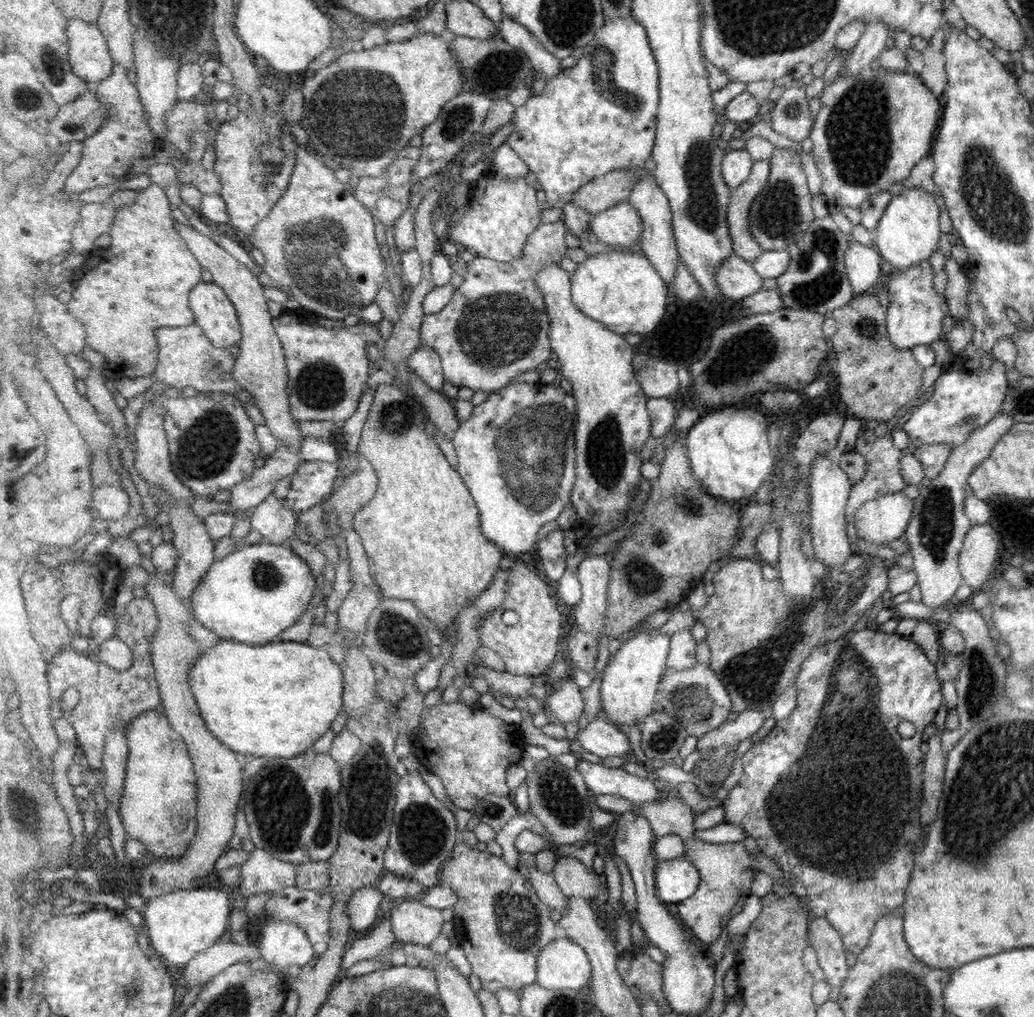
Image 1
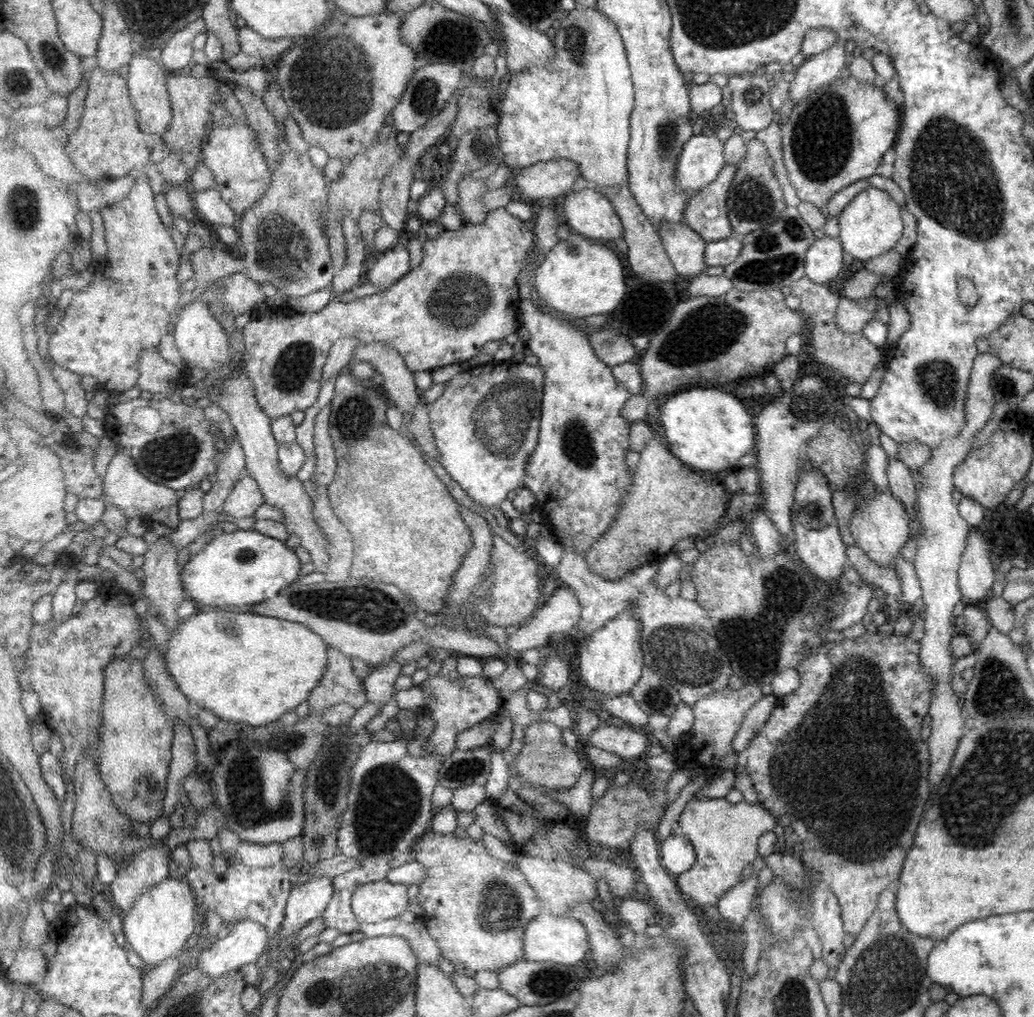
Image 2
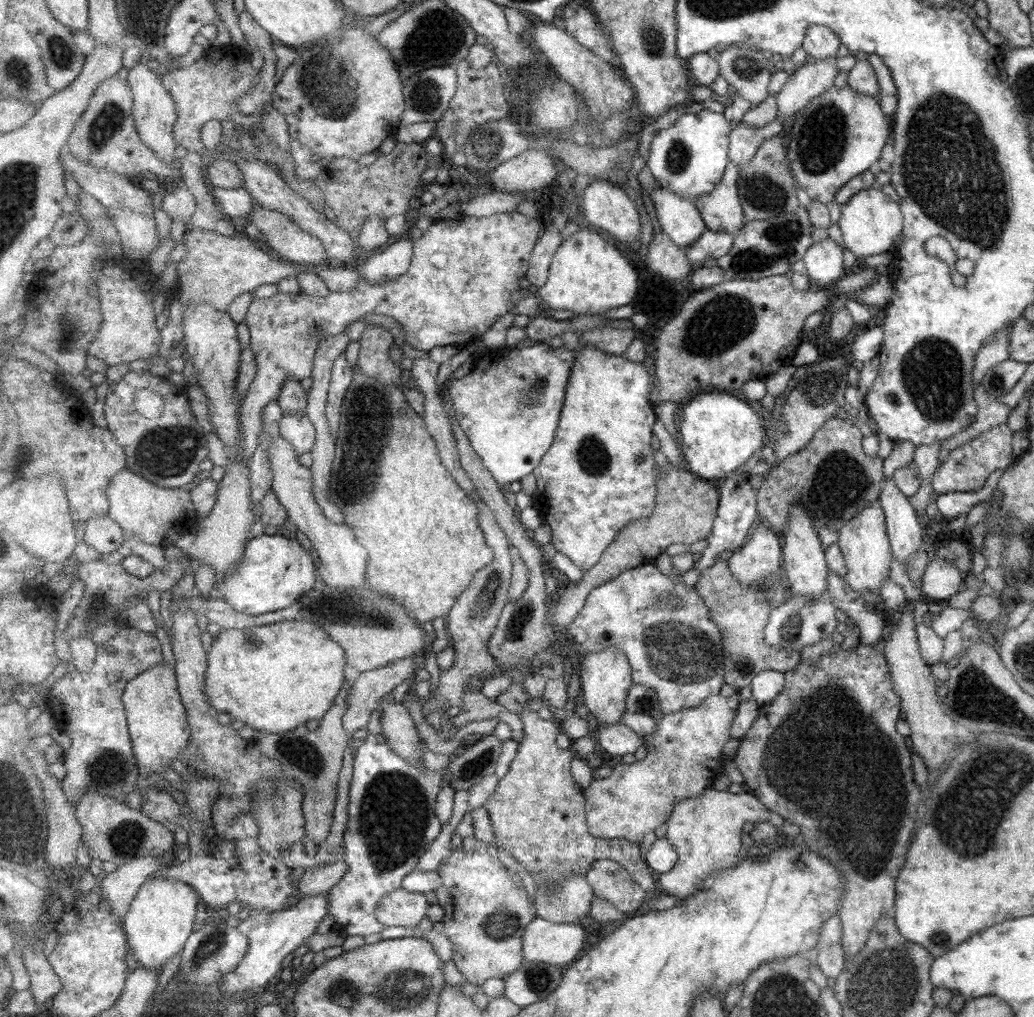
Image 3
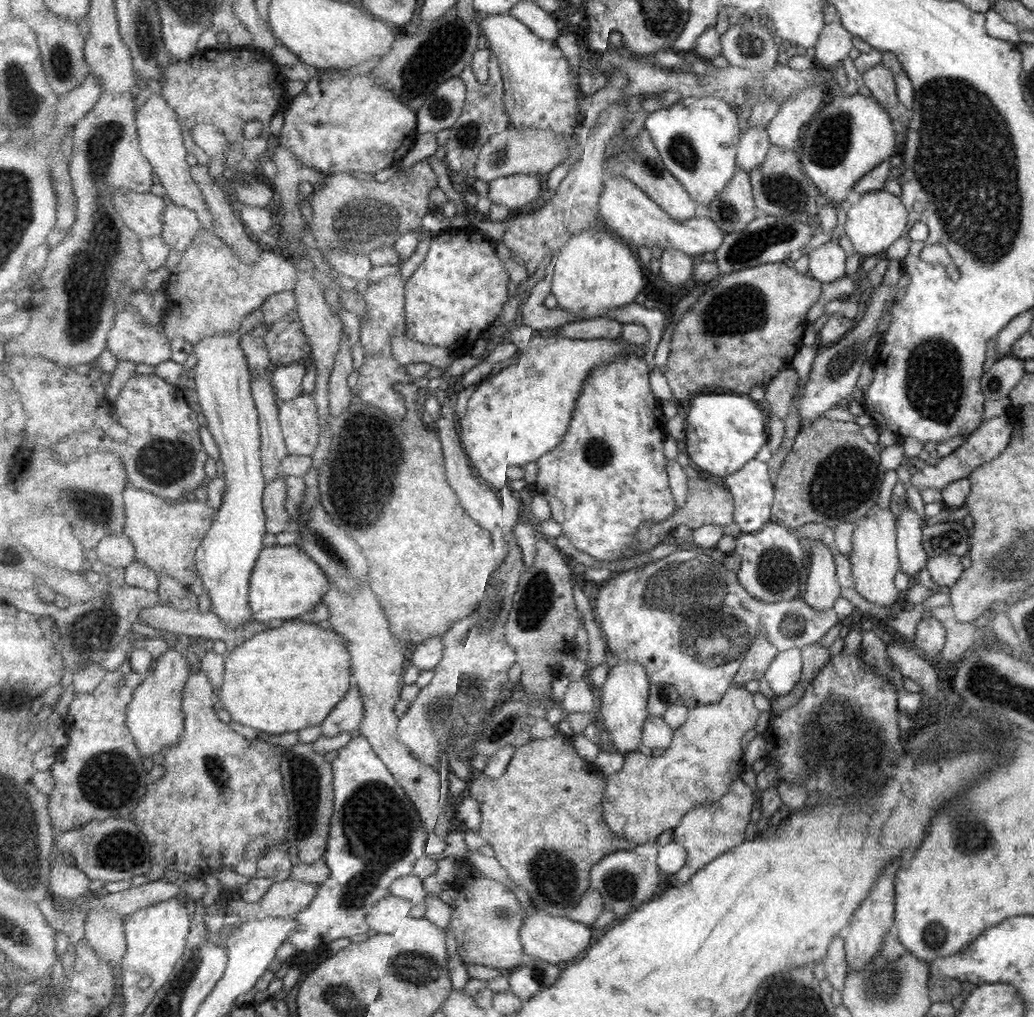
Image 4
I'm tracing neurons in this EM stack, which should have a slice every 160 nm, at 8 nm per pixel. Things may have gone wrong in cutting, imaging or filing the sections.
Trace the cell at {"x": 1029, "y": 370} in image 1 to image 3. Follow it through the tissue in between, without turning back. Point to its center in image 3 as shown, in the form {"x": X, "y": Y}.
{"x": 1028, "y": 345}

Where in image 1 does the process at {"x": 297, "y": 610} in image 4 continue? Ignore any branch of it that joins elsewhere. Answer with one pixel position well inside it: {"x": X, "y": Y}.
{"x": 257, "y": 592}

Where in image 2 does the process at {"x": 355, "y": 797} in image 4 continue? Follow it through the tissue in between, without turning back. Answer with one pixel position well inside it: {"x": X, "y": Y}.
{"x": 391, "y": 790}

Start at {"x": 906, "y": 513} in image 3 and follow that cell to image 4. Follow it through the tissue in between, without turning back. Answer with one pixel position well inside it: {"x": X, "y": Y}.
{"x": 912, "y": 554}

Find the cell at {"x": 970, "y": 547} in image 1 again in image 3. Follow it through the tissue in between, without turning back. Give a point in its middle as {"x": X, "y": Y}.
{"x": 940, "y": 580}

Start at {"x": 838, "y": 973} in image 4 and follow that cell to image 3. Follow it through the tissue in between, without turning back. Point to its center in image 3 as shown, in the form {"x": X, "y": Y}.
{"x": 830, "y": 961}

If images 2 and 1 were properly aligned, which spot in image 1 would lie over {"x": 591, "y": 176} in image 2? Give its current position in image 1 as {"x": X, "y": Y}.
{"x": 620, "y": 200}

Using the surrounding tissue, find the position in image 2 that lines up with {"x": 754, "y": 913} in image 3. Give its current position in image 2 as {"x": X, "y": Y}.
{"x": 765, "y": 918}

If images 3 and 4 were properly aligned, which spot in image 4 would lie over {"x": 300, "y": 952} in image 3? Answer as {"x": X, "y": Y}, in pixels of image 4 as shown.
{"x": 288, "y": 954}

